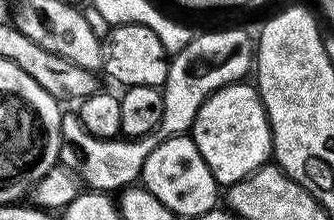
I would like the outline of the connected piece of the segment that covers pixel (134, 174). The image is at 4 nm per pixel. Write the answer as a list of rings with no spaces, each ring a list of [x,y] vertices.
[[[77,119],[64,120],[63,139],[66,164],[77,171],[82,184],[91,191],[123,191],[128,186],[134,186],[142,178],[145,159],[149,159],[157,144],[156,138],[151,135],[130,139],[94,137],[89,131],[85,131],[85,127]]]

